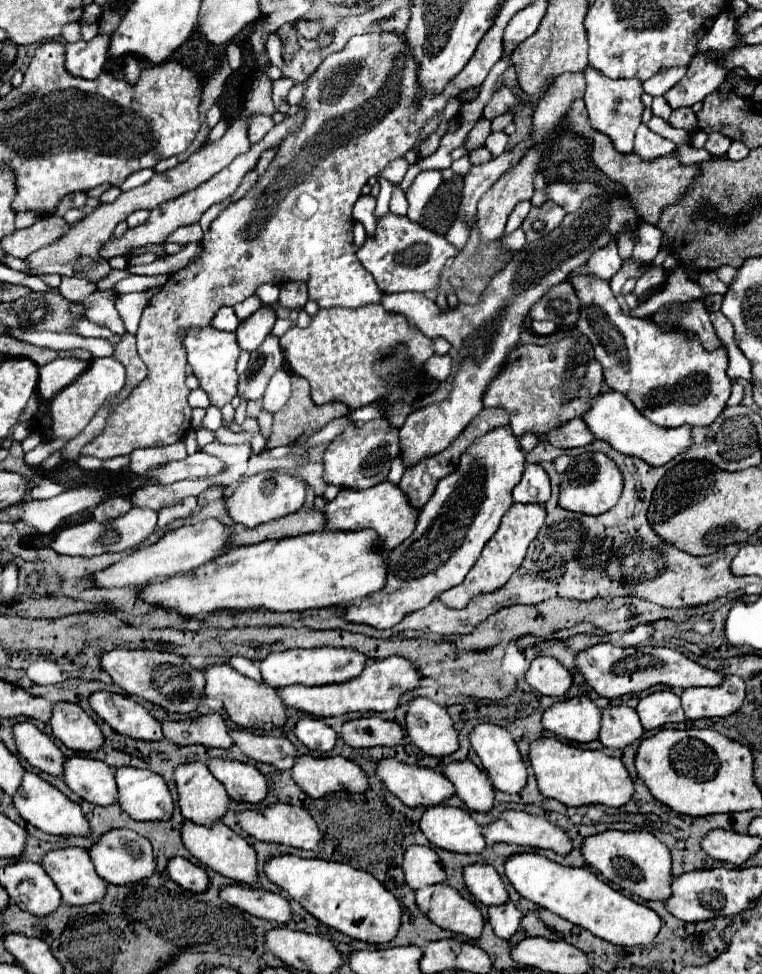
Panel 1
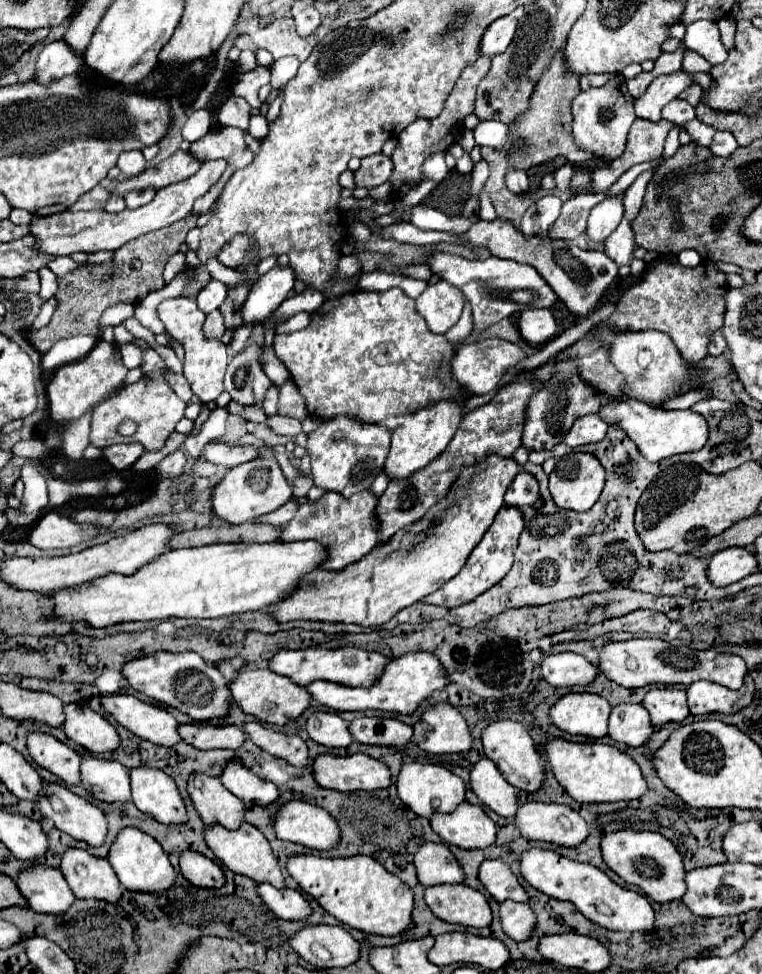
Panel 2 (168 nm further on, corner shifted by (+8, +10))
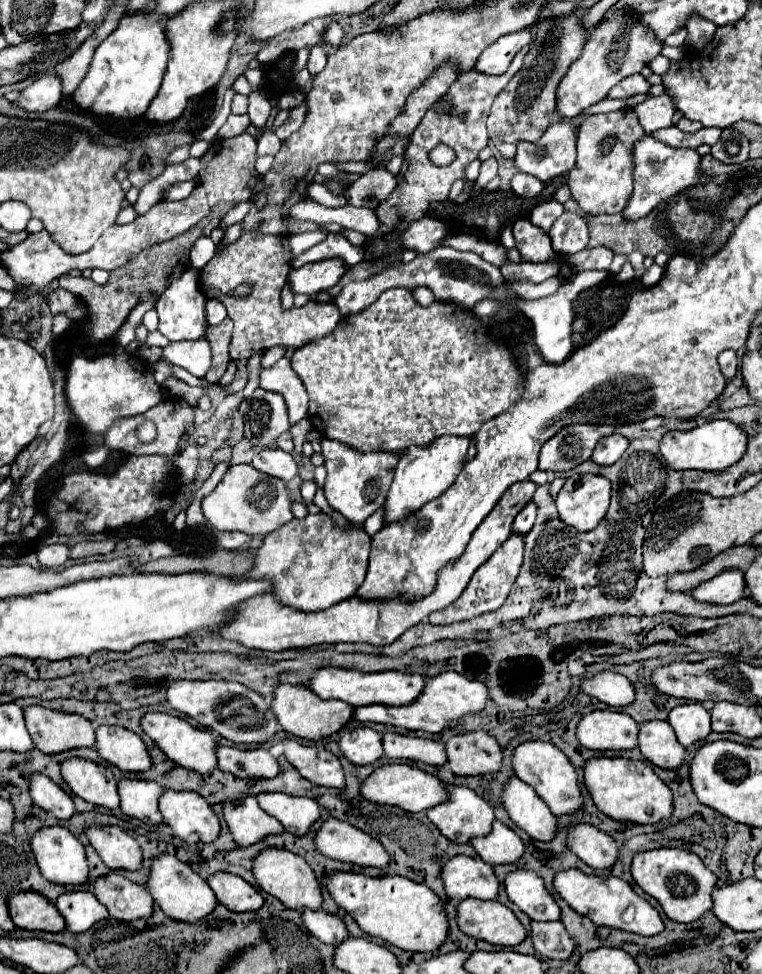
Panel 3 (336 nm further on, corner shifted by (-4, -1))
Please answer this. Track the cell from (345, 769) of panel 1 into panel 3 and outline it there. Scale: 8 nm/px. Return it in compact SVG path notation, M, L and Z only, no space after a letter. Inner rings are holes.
M389 764L383 768L377 768L363 784L361 784L363 798L377 802L377 804L391 804L399 806L407 812L425 812L441 802L447 802L447 784L441 782L437 776L423 772L409 764Z

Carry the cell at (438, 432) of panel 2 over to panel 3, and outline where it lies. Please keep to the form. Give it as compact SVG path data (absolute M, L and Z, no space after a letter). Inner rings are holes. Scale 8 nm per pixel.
M441 436L425 448L411 446L407 452L403 452L399 456L395 478L393 478L393 484L387 492L385 504L383 504L383 510L385 510L383 524L399 522L399 520L407 518L409 514L421 510L423 504L441 496L453 484L453 480L459 476L459 472L463 468L463 458L467 454L467 448L469 448L469 438Z

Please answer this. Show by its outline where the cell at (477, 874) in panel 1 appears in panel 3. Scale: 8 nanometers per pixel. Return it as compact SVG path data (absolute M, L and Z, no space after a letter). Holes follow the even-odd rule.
M515 870L505 878L505 890L531 920L559 920L561 910L537 872Z

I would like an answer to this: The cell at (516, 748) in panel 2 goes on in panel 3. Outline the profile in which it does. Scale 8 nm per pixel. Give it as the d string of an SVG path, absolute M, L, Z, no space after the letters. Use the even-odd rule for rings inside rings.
M535 740L535 742L521 744L513 756L513 768L515 768L517 778L523 780L525 784L533 786L537 796L551 808L553 814L565 816L565 814L575 814L581 810L583 794L581 794L577 772L571 764L571 760L551 742Z

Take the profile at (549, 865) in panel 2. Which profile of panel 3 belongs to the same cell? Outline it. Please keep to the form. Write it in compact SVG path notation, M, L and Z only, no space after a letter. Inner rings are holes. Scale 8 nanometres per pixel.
M571 868L571 870L557 872L555 880L553 880L553 886L559 892L559 896L575 912L593 920L595 926L609 926L609 928L625 930L625 932L635 932L635 934L641 934L641 936L655 936L663 930L663 920L661 920L659 912L645 898L635 894L631 884L621 880L621 878L591 876L591 874L585 874L581 870L577 870L577 868Z

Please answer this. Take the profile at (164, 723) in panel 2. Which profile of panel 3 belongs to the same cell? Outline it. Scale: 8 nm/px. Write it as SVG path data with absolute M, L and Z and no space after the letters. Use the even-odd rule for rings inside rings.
M145 714L141 720L143 730L149 734L149 738L179 766L187 770L195 770L201 774L207 774L217 768L217 738L209 730L195 728L187 720L181 720L171 714Z

